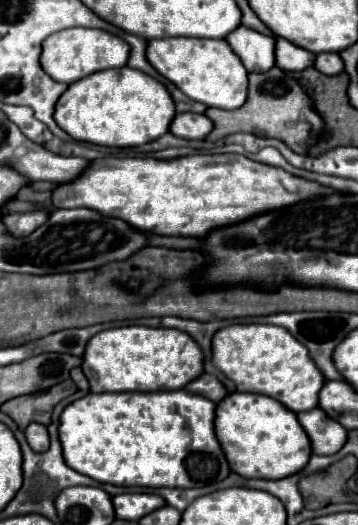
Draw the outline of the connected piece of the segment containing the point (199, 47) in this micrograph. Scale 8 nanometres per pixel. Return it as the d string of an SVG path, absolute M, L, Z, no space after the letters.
M154 39L148 41L146 57L154 65L154 69L170 79L182 93L208 107L238 109L248 97L248 71L224 39Z

